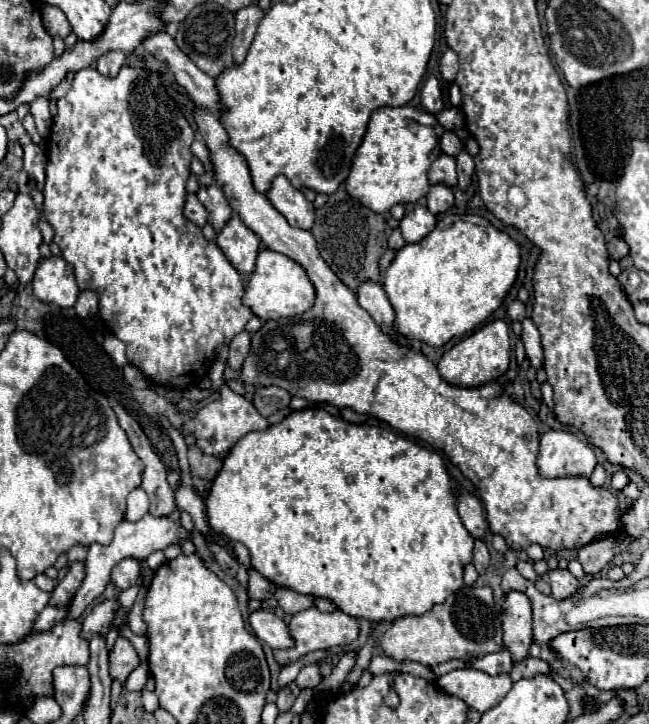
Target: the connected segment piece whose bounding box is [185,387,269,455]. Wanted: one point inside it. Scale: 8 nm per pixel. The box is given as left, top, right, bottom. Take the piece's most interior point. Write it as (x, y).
(219, 425)

